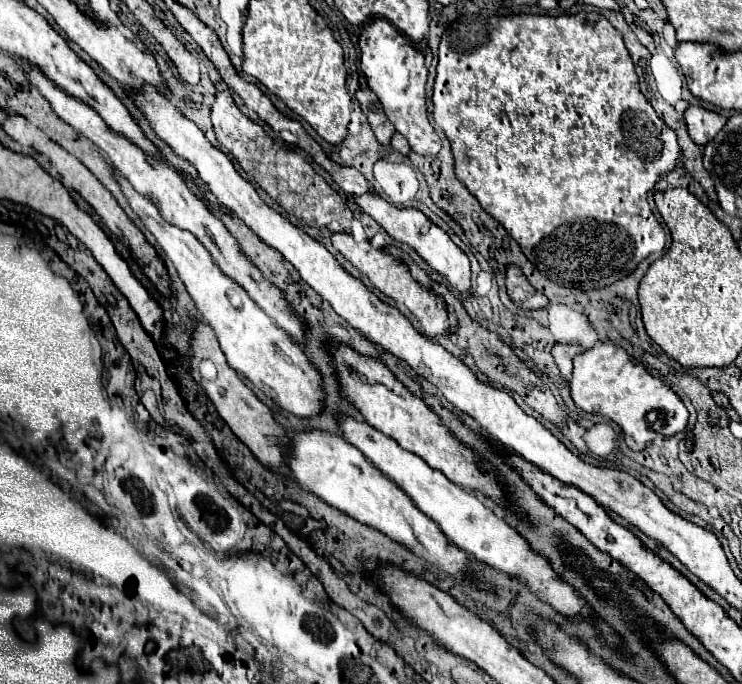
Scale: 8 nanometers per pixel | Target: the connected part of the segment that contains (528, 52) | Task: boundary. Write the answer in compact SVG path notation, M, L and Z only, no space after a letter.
M576 13L562 17L546 15L512 15L512 17L484 17L484 15L462 15L440 39L440 61L438 75L432 89L434 111L432 117L436 125L444 131L450 141L454 155L454 169L458 181L478 199L482 209L504 225L508 235L522 247L528 261L552 283L582 291L608 287L626 275L630 275L636 265L650 253L660 253L666 247L666 235L662 225L656 221L652 209L648 207L648 191L658 183L658 179L676 169L680 147L676 133L656 115L648 99L640 93L634 63L624 47L622 35L608 23L606 17L598 13Z

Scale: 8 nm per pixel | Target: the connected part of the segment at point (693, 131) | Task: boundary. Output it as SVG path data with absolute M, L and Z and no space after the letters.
M698 105L688 107L688 111L684 113L684 119L688 125L688 133L696 145L706 145L712 137L716 137L722 131L726 123L724 115L706 111Z

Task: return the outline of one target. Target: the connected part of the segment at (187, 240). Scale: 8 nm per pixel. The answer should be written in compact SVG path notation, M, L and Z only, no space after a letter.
M114 167L112 177L120 185L120 191L128 199L132 211L142 219L148 231L156 237L158 245L164 249L166 257L174 263L178 277L186 285L186 291L196 305L196 311L214 329L228 365L238 375L252 381L282 409L298 417L316 415L322 405L322 381L314 365L308 363L298 343L294 343L284 329L276 327L276 323L272 323L272 319L264 311L260 311L260 307L256 307L252 299L248 299L248 293L238 283L232 283L232 279L228 279L220 271L220 267L212 263L212 255L204 251L204 245L200 245L190 231L172 227L172 223L164 223L164 217L160 215L160 211L156 211L156 203L152 203L152 199L144 199L144 195L140 195Z

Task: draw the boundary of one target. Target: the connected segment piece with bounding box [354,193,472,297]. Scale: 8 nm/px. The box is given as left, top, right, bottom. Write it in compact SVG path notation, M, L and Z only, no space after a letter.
M368 193L368 195L360 195L360 197L354 197L354 201L358 203L358 207L368 213L376 223L382 225L382 229L392 237L396 239L398 243L408 243L426 263L432 271L440 273L454 289L460 291L462 297L468 297L472 285L470 285L470 261L466 257L466 253L456 247L452 243L452 239L440 229L436 227L424 213L420 213L418 209L398 209L398 207L392 207L390 203L386 203L382 197L374 195L374 193Z

